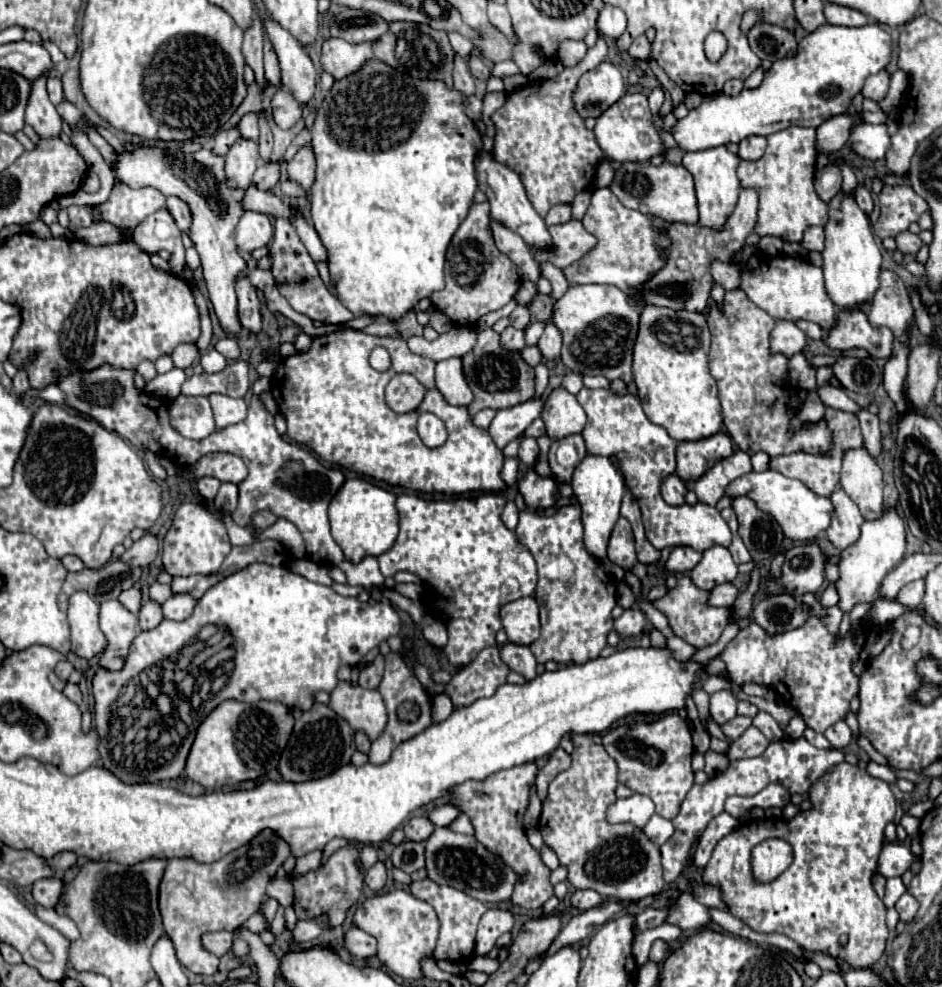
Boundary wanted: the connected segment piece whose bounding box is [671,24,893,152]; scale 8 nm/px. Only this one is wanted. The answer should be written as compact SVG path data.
M823 24L799 42L797 56L787 58L787 60L777 60L771 66L771 70L765 74L763 84L759 88L743 90L739 96L723 96L723 94L707 96L699 108L691 110L685 118L675 122L675 126L671 128L671 134L683 152L697 152L697 150L707 150L715 146L725 146L729 142L739 144L741 140L753 134L769 136L789 126L817 128L831 116L845 114L855 94L861 92L867 76L885 70L891 60L893 60L891 36L879 24L867 24L859 28Z

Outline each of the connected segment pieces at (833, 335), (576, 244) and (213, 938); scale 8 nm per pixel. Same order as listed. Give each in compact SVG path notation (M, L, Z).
M859 306L843 310L835 326L825 332L823 342L831 350L865 348L873 358L889 358L893 352L893 332L873 326Z
M569 220L549 228L555 248L551 252L535 252L537 262L551 262L557 268L567 268L581 260L587 252L597 246L597 238L589 234L579 220Z
M219 930L219 932L207 932L201 936L201 944L205 950L209 950L215 956L223 956L231 950L231 942L233 942L233 932L227 930Z

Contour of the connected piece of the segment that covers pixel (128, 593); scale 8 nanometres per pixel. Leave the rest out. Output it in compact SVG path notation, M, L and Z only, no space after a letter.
M129 588L129 590L123 590L121 596L119 596L119 602L133 614L139 612L141 608L141 592L137 588Z

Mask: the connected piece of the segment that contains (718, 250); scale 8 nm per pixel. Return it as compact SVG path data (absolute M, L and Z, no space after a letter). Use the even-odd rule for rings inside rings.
M745 188L739 194L739 202L733 210L733 214L727 216L721 230L713 230L699 224L671 224L665 228L665 234L671 242L671 246L661 254L667 262L663 268L653 272L643 284L637 296L627 296L629 304L633 308L643 306L661 306L671 310L689 310L689 312L709 312L709 300L711 300L711 288L715 284L711 272L711 262L721 260L727 264L733 264L733 256L739 254L745 248L747 236L753 232L755 220L757 220L757 192L753 188ZM677 258L685 258L689 264L677 264Z

